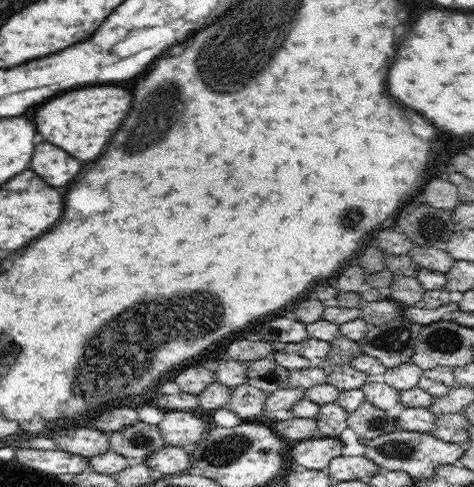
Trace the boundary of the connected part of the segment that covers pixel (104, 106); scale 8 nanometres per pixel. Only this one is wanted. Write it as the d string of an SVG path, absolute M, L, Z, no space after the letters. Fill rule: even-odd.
M96 86L96 88L74 90L64 96L52 98L36 112L34 120L38 132L50 144L60 144L78 160L94 160L102 154L106 140L118 130L122 120L128 116L130 106L132 106L132 94L128 90L116 86Z

